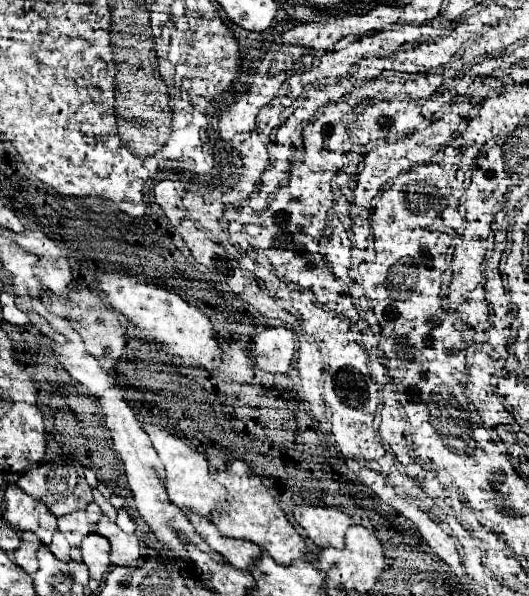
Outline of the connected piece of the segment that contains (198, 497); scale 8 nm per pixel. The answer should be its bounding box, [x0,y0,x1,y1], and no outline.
[142,423,226,519]

